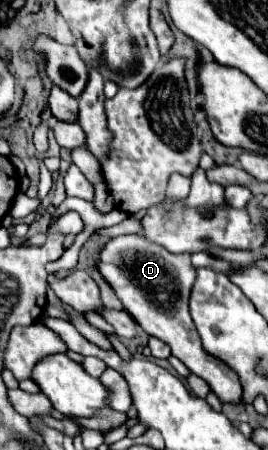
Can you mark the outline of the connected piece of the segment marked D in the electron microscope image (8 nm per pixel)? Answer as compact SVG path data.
M122 235L110 239L96 261L100 273L114 287L124 309L142 325L148 335L158 337L160 341L170 345L172 355L178 357L194 375L202 377L220 397L220 401L234 405L242 403L244 391L236 371L202 349L200 335L196 333L196 327L188 313L188 293L196 279L196 269L188 265L188 255L168 253L166 249L160 249L160 245L144 241L144 237L140 235Z

